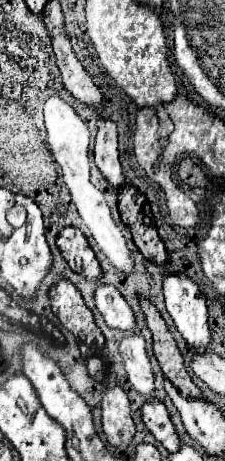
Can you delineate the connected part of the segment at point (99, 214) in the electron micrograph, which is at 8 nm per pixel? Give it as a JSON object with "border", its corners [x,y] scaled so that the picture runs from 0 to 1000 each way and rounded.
{"border":[[[258,204],[222,208],[196,226],[196,269],[204,269],[204,286],[213,286],[213,317],[222,325],[258,338],[276,325],[302,330],[302,338],[267,334],[267,351],[284,356],[284,386],[302,399],[302,412],[320,421],[320,434],[373,477],[373,486],[400,495],[436,538],[471,551],[471,560],[498,568],[507,581],[524,581],[542,594],[587,599],[596,594],[596,564],[587,564],[587,547],[569,542],[560,516],[542,508],[542,499],[516,490],[489,451],[462,434],[462,421],[400,395],[400,338],[391,338],[391,312],[400,312],[400,282],[391,269],[338,247],[338,239],[293,226]]]}

